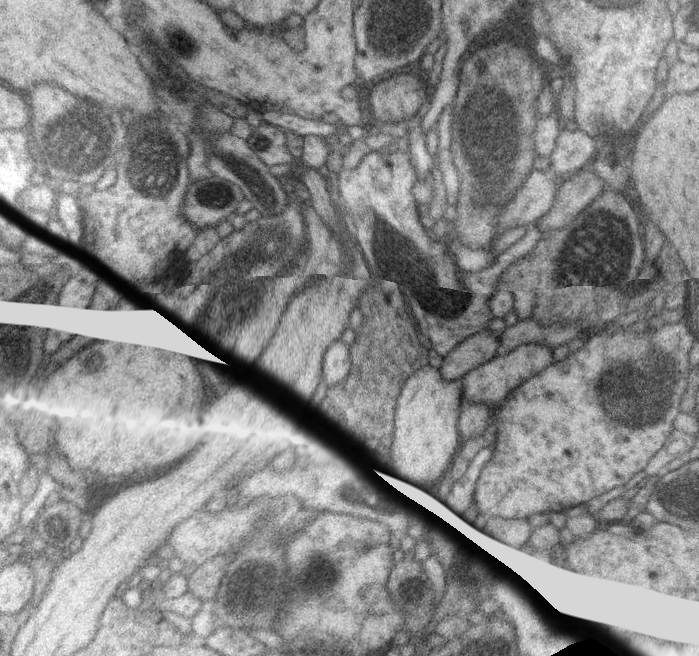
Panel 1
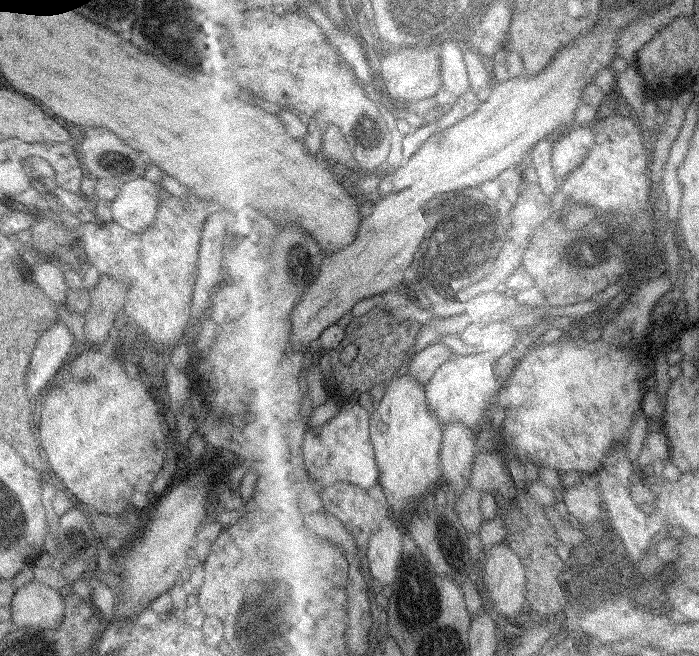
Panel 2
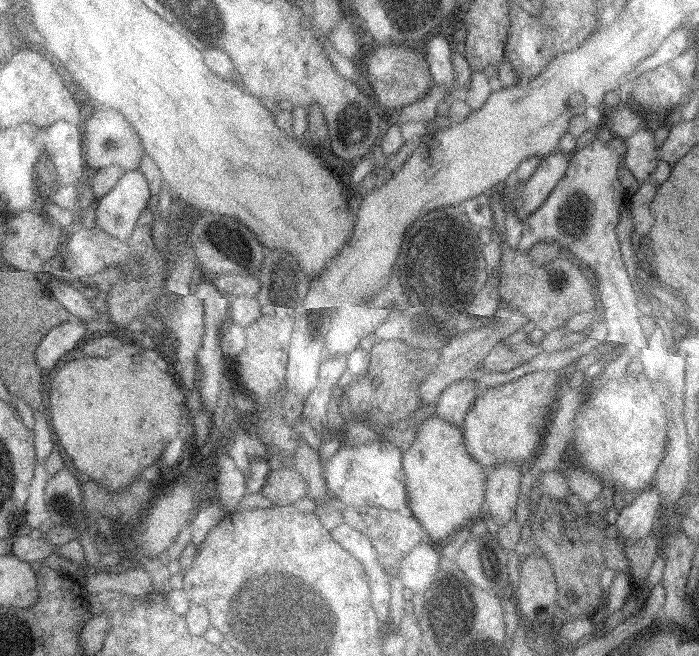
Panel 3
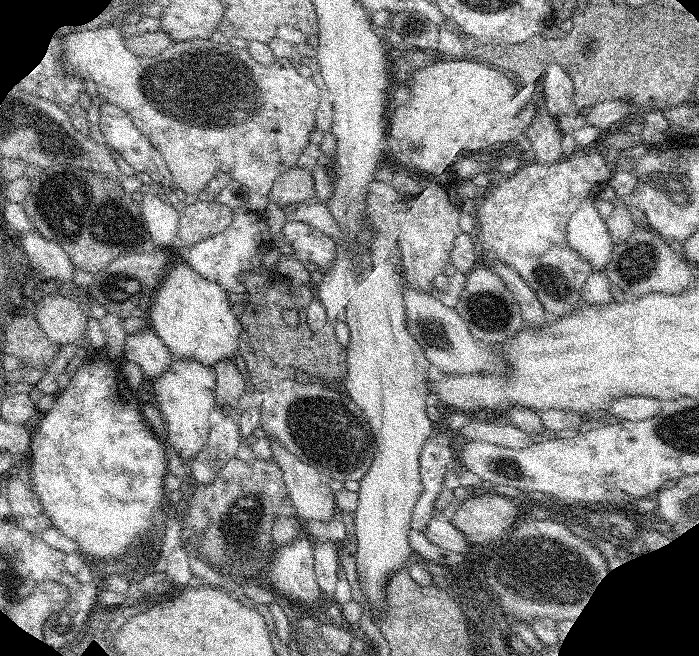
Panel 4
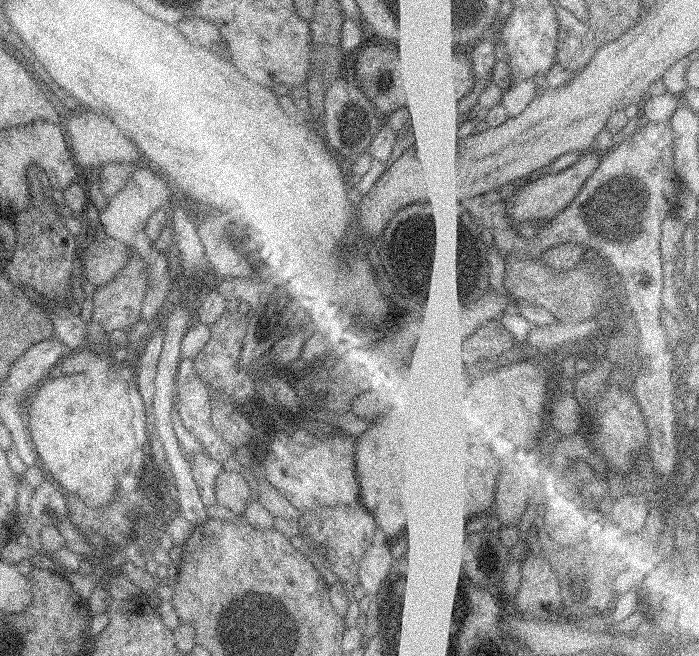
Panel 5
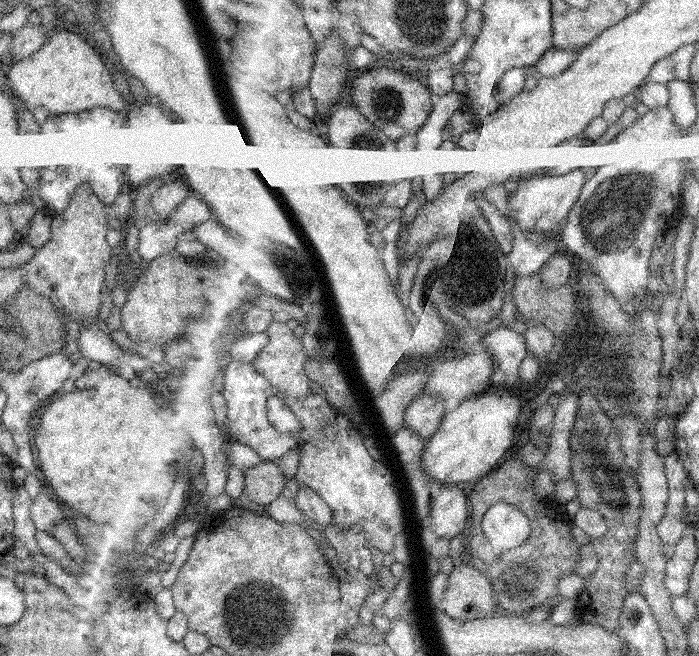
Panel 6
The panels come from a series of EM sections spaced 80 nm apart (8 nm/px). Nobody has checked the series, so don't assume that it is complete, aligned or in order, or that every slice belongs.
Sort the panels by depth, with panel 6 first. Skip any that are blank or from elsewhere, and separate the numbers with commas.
6, 5, 3, 2, 4, 1

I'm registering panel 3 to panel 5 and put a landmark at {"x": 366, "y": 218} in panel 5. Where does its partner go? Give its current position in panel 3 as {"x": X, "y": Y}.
{"x": 381, "y": 227}

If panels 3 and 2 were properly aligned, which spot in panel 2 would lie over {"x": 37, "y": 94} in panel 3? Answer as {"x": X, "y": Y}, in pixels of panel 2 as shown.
{"x": 22, "y": 122}

